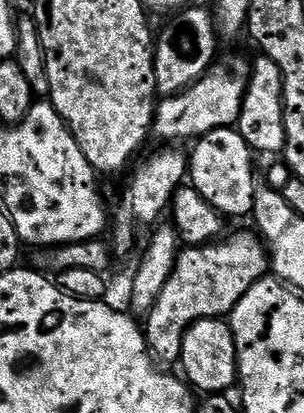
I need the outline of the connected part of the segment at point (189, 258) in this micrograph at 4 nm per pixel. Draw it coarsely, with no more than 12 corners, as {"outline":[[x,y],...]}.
{"outline":[[259,233],[181,249],[142,326],[179,363],[198,320],[231,315],[269,273]]}

